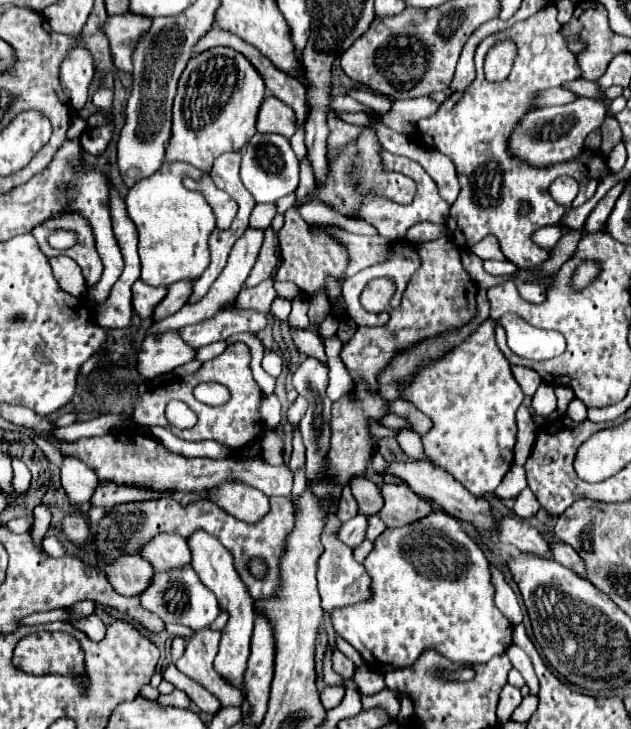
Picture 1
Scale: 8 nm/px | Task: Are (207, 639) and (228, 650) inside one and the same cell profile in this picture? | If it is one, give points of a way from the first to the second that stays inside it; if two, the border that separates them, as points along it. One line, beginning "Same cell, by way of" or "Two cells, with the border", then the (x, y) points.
Two cells, with the border (220, 631), (218, 653), (214, 660), (215, 671), (233, 687), (239, 689), (245, 696)

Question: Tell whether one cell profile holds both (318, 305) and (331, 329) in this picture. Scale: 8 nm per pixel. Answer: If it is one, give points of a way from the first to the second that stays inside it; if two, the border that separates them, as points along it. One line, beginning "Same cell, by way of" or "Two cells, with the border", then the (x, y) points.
Two cells, with the border (318, 334), (319, 323), (321, 323), (321, 321), (323, 321), (323, 319), (325, 319), (327, 315), (330, 315), (332, 313)

